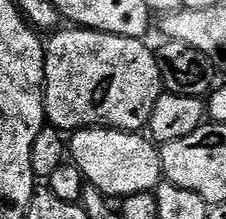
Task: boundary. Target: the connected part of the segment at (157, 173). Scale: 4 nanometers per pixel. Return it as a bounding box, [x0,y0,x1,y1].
[67,129,162,199]

